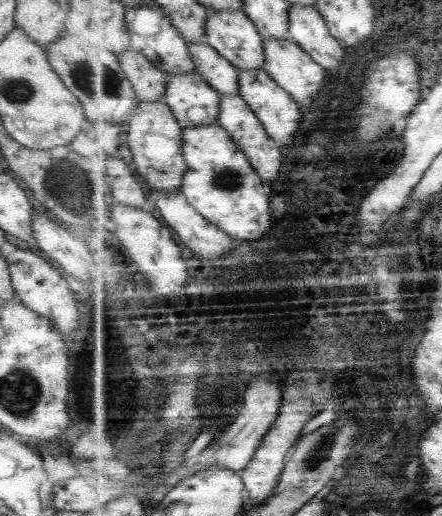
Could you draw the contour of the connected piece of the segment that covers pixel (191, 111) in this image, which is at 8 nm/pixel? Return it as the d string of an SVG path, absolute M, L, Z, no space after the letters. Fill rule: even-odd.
M198 72L169 74L165 102L172 106L184 129L220 121L222 94Z

